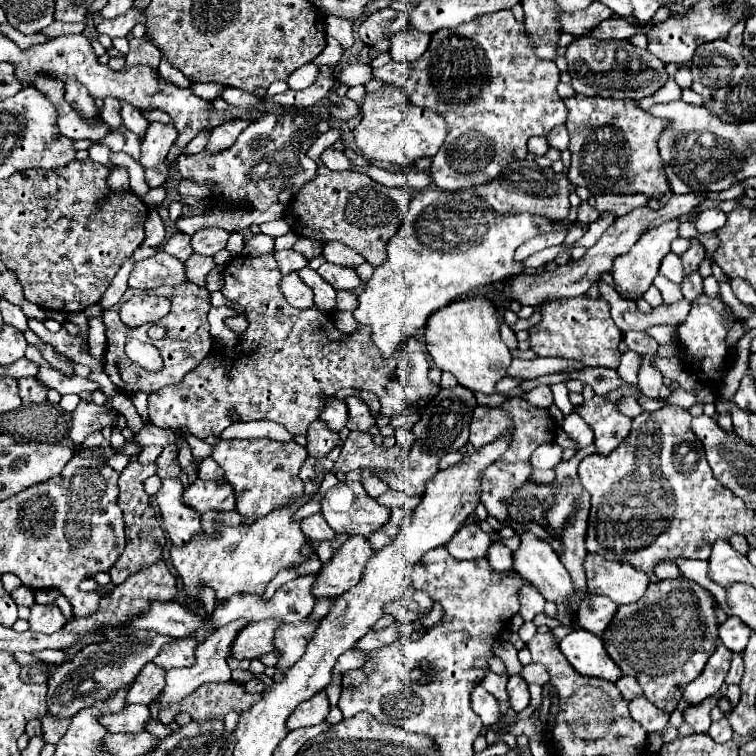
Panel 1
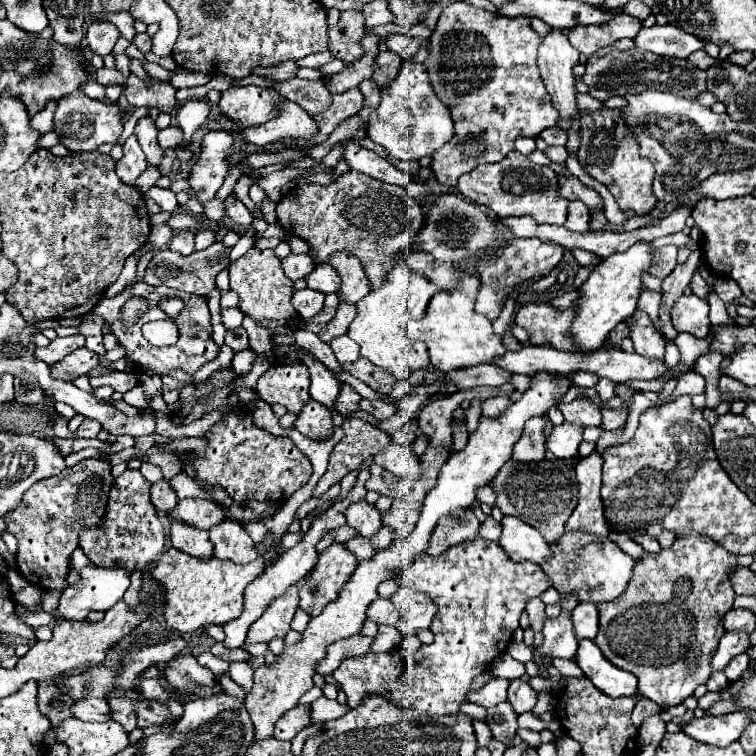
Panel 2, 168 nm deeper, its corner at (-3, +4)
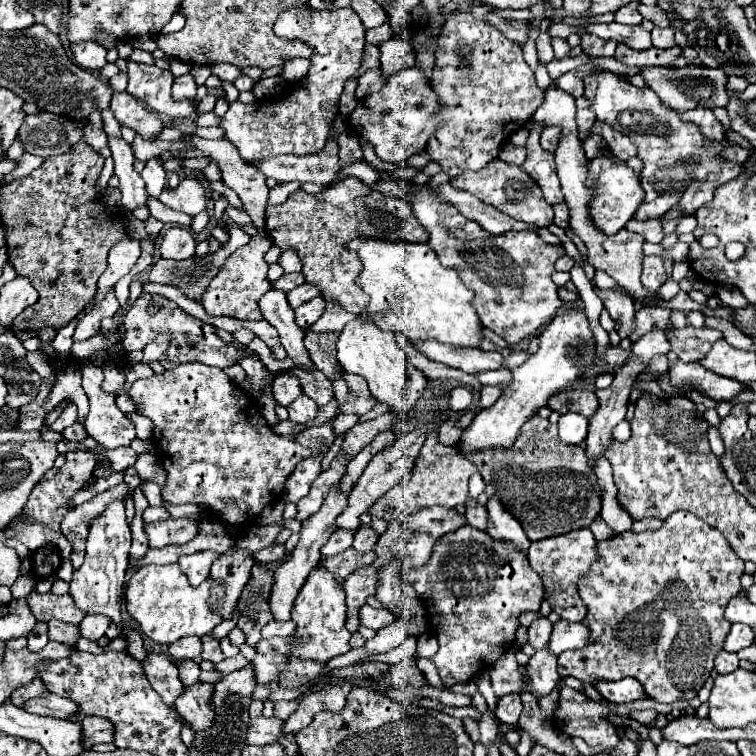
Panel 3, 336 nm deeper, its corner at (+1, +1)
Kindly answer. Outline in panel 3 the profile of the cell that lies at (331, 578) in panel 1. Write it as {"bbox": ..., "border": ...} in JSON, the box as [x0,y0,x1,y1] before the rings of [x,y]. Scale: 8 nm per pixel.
{"bbox":[290,568,350,664],"border":[[[314,568],[312,574],[308,576],[306,584],[302,586],[294,608],[292,608],[292,620],[296,622],[296,630],[294,636],[302,638],[308,636],[310,640],[302,642],[302,640],[292,640],[290,642],[290,654],[292,658],[298,660],[316,660],[326,664],[330,658],[342,656],[350,650],[348,640],[350,640],[350,632],[346,630],[344,622],[346,622],[346,604],[344,604],[344,592],[342,586],[334,580],[334,576],[330,576],[330,572],[326,572],[324,568]]]}

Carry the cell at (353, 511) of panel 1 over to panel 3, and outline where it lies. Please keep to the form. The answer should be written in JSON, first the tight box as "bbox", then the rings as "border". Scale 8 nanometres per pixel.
{"bbox":[352,526,378,552],"border":[[[362,526],[362,528],[358,528],[352,546],[354,546],[358,552],[370,552],[376,542],[378,542],[378,534],[376,534],[370,526]]]}

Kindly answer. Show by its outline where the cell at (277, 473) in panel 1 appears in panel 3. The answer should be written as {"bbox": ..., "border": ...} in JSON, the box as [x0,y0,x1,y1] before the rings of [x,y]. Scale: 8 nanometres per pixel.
{"bbox":[130,364,312,530],"border":[[[182,364],[166,370],[164,374],[154,374],[134,382],[130,396],[138,404],[140,414],[154,422],[154,440],[160,448],[162,466],[168,474],[162,486],[164,502],[206,506],[224,524],[241,530],[244,530],[246,520],[252,521],[260,516],[266,506],[276,504],[272,501],[282,497],[286,478],[294,472],[296,464],[304,458],[310,458],[312,454],[310,448],[300,446],[296,440],[278,436],[267,424],[260,406],[220,368],[204,364]]]}

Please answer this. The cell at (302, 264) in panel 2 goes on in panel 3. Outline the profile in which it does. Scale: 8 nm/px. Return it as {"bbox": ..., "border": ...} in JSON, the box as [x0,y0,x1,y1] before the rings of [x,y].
{"bbox":[274,272,304,292],"border":[[[296,272],[296,274],[284,274],[278,282],[274,282],[274,288],[282,290],[282,292],[290,292],[300,284],[304,284],[304,274]]]}

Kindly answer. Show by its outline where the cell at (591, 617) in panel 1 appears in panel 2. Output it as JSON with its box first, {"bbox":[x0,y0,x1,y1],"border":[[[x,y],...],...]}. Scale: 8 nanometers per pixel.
{"bbox":[572,603,598,639],"border":[[[578,603],[572,611],[572,623],[578,639],[594,639],[598,633],[598,603]]]}

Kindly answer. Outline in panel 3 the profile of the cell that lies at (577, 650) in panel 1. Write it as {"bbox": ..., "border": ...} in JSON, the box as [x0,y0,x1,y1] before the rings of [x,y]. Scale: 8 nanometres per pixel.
{"bbox":[596,678,646,704],"border":[[[634,678],[616,680],[616,682],[596,682],[596,690],[612,704],[626,704],[626,702],[646,698],[646,692],[642,690],[642,684]]]}

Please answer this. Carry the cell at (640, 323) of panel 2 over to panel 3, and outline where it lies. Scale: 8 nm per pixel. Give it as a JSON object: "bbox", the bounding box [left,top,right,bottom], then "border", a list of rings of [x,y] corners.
{"bbox":[596,290,634,338],"border":[[[598,290],[596,292],[602,302],[604,308],[610,312],[612,320],[616,320],[620,324],[620,338],[628,338],[628,334],[634,328],[634,300],[626,294],[626,292],[618,292],[618,290]]]}

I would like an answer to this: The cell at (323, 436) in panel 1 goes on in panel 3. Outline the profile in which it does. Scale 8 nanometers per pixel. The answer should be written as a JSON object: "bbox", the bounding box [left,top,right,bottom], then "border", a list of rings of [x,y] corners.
{"bbox":[286,394,318,424],"border":[[[304,394],[298,396],[294,402],[290,402],[290,406],[286,406],[290,420],[296,424],[308,424],[316,418],[318,414],[318,404],[312,398],[306,398]]]}

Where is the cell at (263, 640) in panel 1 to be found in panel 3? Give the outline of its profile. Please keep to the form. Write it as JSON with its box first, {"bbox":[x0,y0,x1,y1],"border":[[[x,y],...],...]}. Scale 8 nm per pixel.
{"bbox":[270,482,348,620],"border":[[[336,482],[330,492],[326,494],[326,500],[322,504],[322,508],[312,514],[308,520],[302,522],[302,532],[300,532],[300,540],[290,556],[290,560],[286,560],[284,564],[280,564],[276,568],[276,580],[274,580],[274,586],[272,586],[272,596],[270,596],[270,610],[274,614],[274,620],[290,620],[290,610],[292,610],[292,604],[294,604],[294,598],[298,596],[300,588],[304,586],[306,578],[310,576],[312,568],[320,562],[322,554],[320,554],[320,548],[328,542],[330,534],[334,532],[334,522],[338,518],[338,514],[342,514],[342,510],[346,510],[348,506],[348,494],[344,494],[340,490],[340,482]]]}

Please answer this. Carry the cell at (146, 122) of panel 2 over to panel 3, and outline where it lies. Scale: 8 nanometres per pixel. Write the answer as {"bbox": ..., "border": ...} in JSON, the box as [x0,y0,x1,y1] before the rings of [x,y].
{"bbox":[140,158,166,198],"border":[[[154,158],[154,160],[148,160],[142,174],[140,174],[146,182],[146,190],[150,196],[158,198],[160,192],[164,190],[166,186],[166,172],[162,168],[162,160],[160,158]]]}

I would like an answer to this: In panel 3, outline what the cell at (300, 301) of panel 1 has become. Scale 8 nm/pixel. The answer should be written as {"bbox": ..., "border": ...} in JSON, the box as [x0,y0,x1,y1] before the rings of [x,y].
{"bbox":[294,296,326,328],"border":[[[320,296],[314,298],[314,300],[310,300],[310,302],[306,302],[306,304],[302,304],[302,306],[298,306],[298,308],[294,310],[296,324],[302,326],[302,328],[312,326],[312,324],[324,314],[324,308],[326,308],[326,302],[324,302]]]}

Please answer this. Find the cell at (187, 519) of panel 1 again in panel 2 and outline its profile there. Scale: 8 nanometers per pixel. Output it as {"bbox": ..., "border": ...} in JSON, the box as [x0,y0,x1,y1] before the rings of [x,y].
{"bbox":[170,519,214,559],"border":[[[170,519],[172,531],[170,531],[170,543],[172,547],[192,555],[208,559],[214,553],[214,547],[208,539],[208,531],[198,531],[196,527],[186,527],[186,523],[178,523],[176,519]]]}

